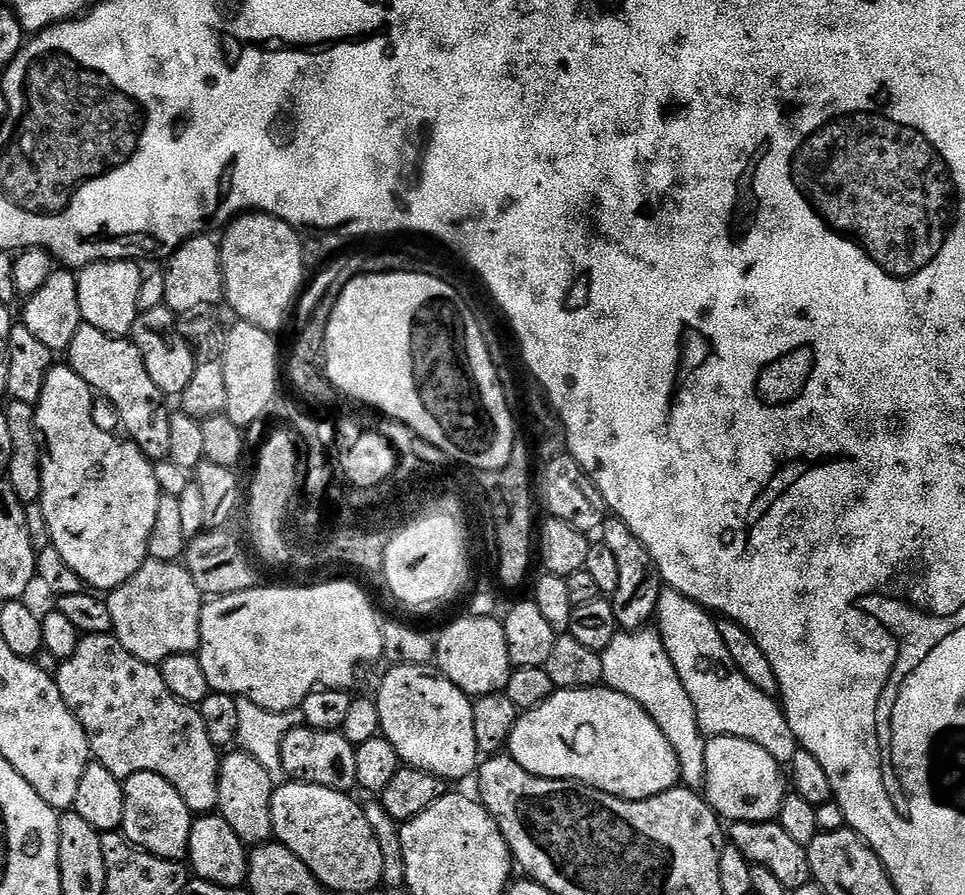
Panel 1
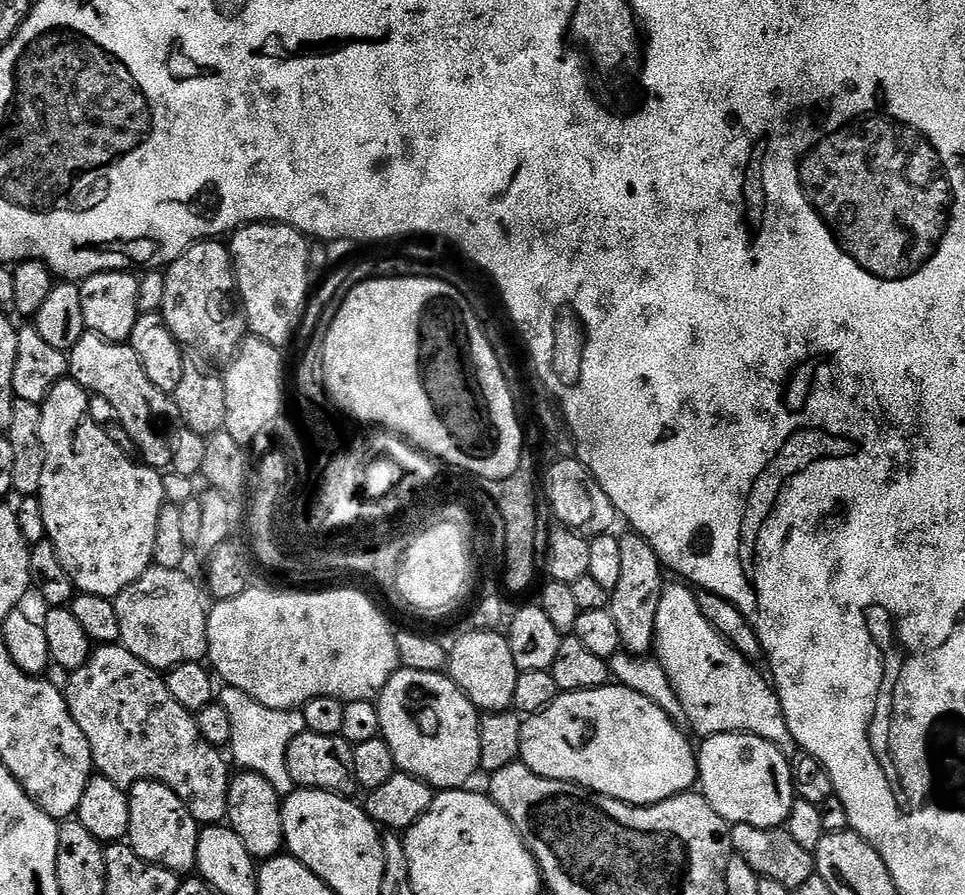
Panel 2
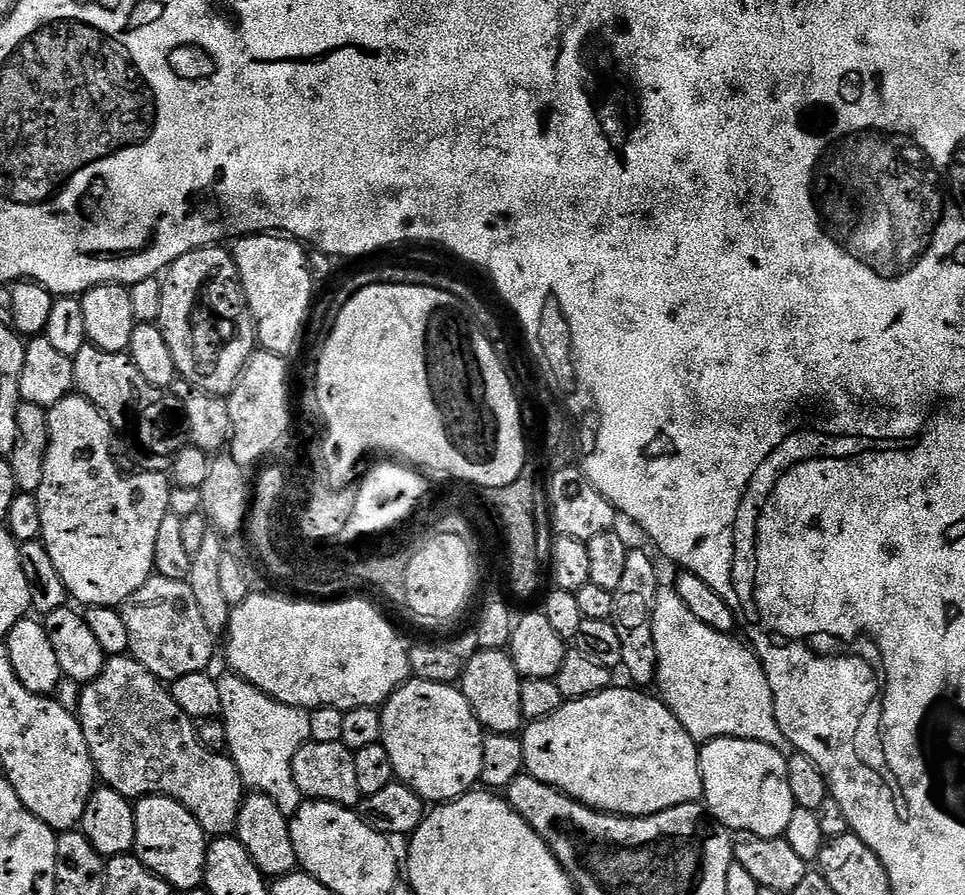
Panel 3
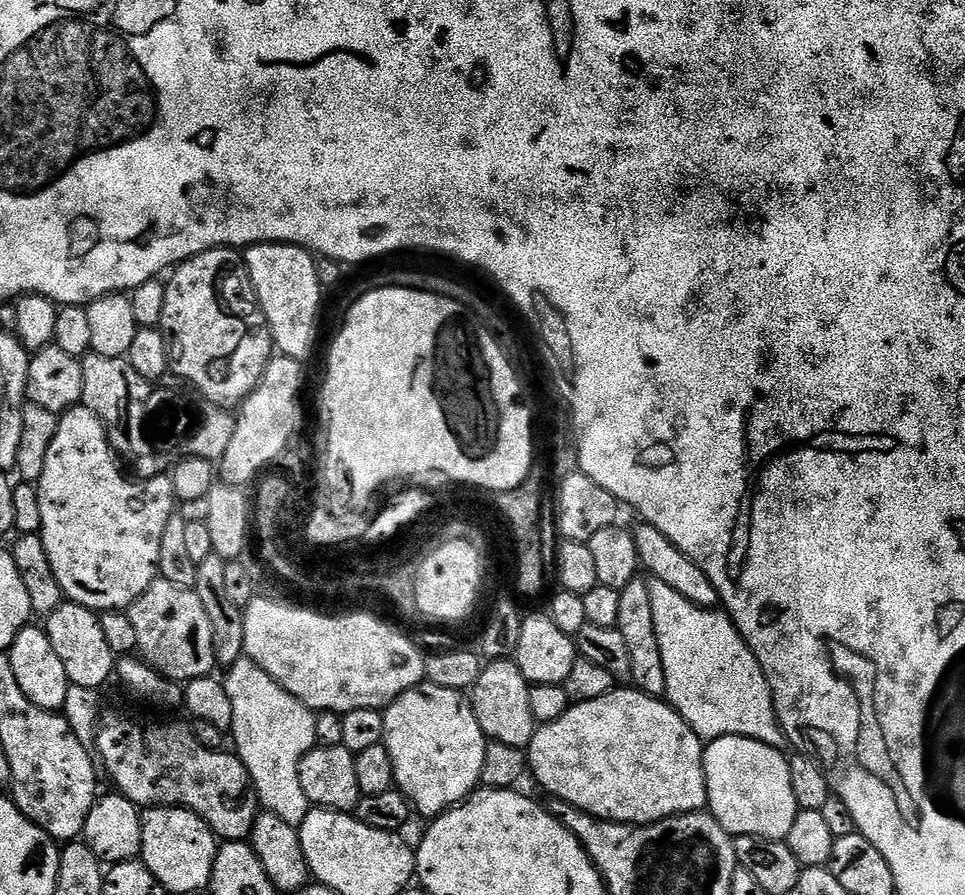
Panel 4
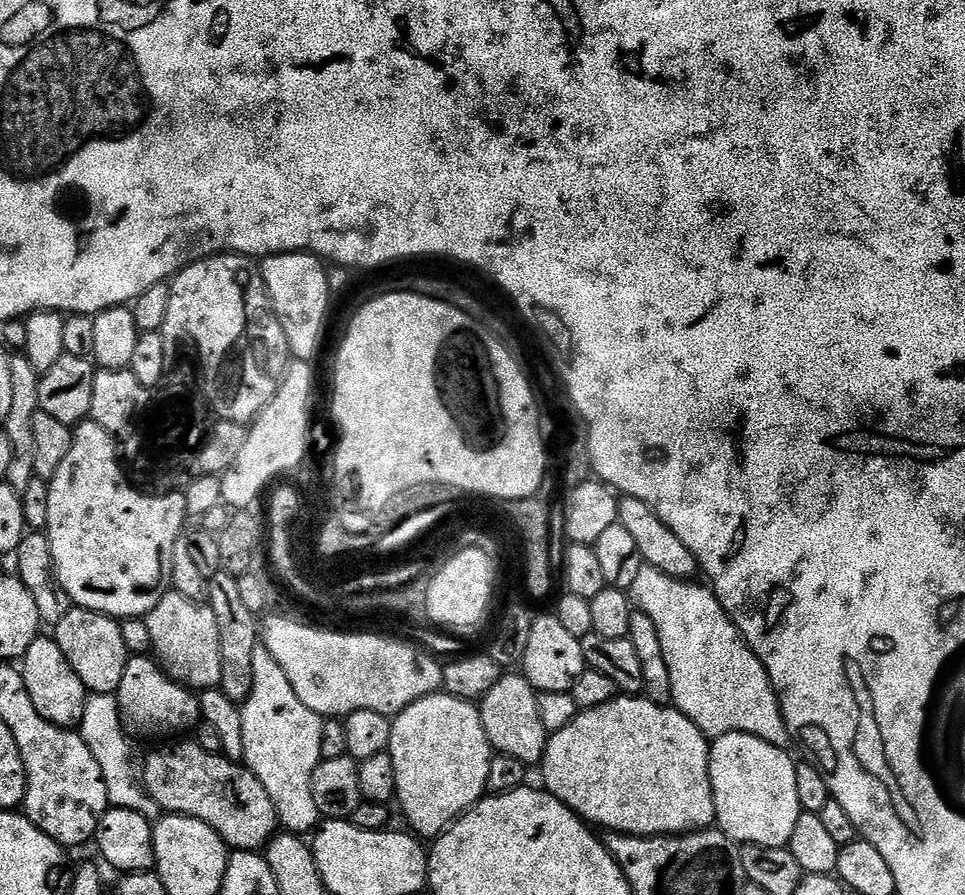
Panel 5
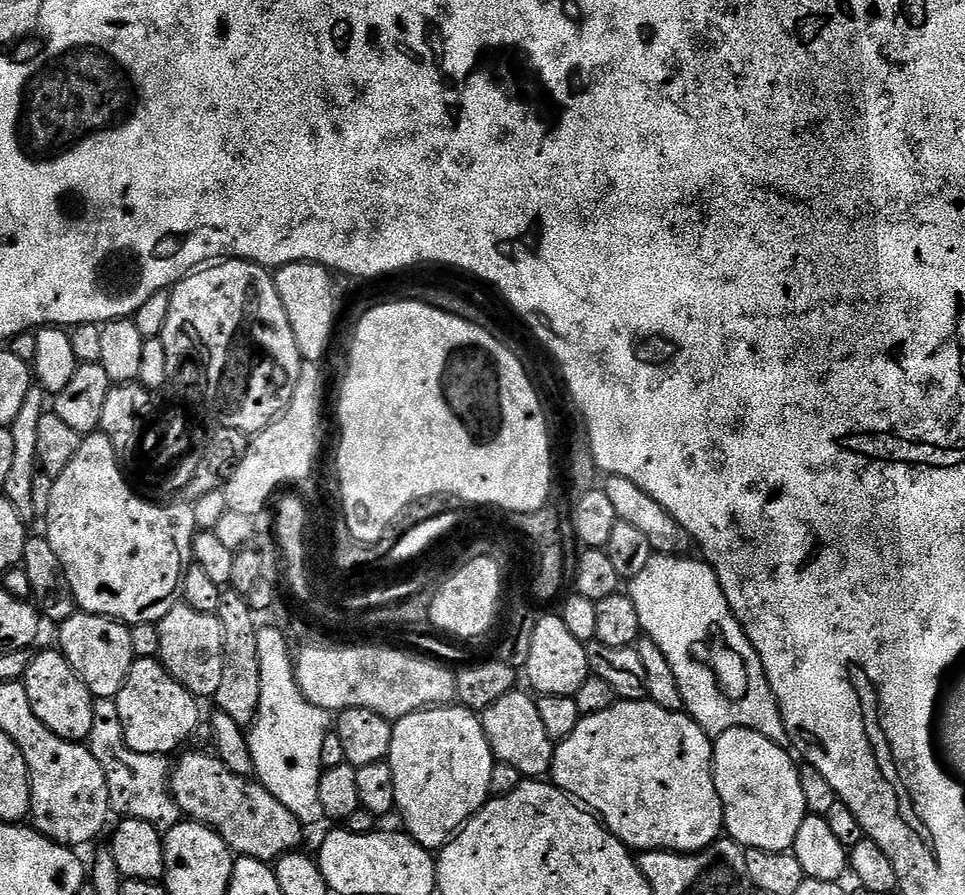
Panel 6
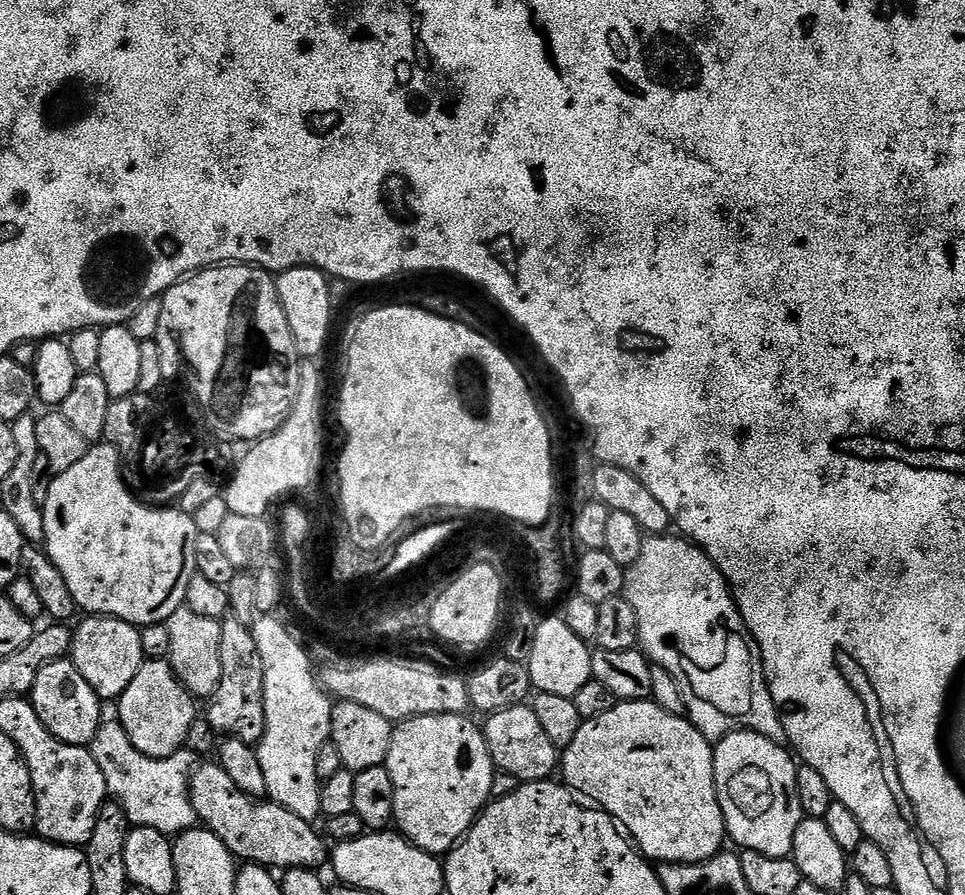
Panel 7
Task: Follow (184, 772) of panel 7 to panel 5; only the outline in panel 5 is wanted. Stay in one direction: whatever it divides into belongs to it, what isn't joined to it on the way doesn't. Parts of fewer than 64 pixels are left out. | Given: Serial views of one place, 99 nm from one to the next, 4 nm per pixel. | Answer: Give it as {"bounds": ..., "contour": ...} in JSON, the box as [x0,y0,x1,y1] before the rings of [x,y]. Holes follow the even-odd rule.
{"bounds":[78,693,162,821],"contour":[[[91,693],[83,710],[82,722],[78,725],[78,731],[83,741],[90,746],[90,752],[101,767],[102,776],[105,779],[107,800],[111,807],[118,809],[134,810],[142,814],[147,820],[157,821],[162,813],[160,808],[150,798],[143,785],[132,776],[132,766],[126,756],[126,734],[121,722],[120,708],[114,694],[98,695]]]}

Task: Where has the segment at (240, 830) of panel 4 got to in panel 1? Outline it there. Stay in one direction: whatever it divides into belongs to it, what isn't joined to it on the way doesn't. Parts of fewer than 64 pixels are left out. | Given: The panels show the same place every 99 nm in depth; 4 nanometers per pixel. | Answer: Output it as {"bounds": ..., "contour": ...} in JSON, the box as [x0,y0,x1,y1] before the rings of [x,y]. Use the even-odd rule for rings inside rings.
{"bounds":[54,635,221,814],"contour":[[[81,635],[78,650],[69,660],[60,661],[54,679],[62,694],[62,702],[66,702],[74,718],[78,718],[82,730],[86,730],[88,750],[95,763],[106,766],[106,770],[122,782],[135,772],[158,774],[166,778],[178,794],[182,794],[182,802],[186,802],[194,814],[217,811],[221,753],[210,742],[210,734],[206,734],[199,707],[183,704],[174,698],[166,682],[162,682],[157,665],[134,658],[134,654],[130,654],[114,635]]]}

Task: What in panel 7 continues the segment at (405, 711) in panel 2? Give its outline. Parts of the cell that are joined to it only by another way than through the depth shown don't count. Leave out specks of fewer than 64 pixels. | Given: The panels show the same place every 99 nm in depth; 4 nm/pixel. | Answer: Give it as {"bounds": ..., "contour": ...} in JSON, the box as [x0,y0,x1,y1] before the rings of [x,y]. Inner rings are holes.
{"bounds":[386,714,494,852],"contour":[[[464,714],[413,716],[392,729],[386,767],[394,782],[394,820],[408,843],[424,852],[451,852],[467,837],[494,792],[488,743],[468,718]]]}

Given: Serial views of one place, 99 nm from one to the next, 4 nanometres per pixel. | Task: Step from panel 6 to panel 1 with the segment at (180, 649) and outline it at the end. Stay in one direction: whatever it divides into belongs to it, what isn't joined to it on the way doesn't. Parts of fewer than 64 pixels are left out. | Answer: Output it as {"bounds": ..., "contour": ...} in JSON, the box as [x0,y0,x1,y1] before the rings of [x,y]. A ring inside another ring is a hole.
{"bounds":[106,559,206,666],"contour":[[[147,559],[126,582],[111,589],[106,601],[113,628],[111,635],[126,646],[134,658],[157,666],[174,654],[196,654],[200,651],[200,619],[206,598],[194,586],[194,578],[183,563]]]}

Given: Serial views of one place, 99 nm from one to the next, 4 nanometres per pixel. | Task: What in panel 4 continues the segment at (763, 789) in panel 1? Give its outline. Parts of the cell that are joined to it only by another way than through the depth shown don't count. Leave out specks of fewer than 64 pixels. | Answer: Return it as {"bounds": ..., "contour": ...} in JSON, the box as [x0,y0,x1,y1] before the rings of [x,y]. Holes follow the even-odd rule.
{"bounds":[705,736,798,840],"contour":[[[741,736],[718,738],[705,747],[707,811],[733,838],[761,836],[764,840],[784,840],[790,834],[798,809],[794,786],[790,786],[789,757],[784,755],[781,749]]]}

